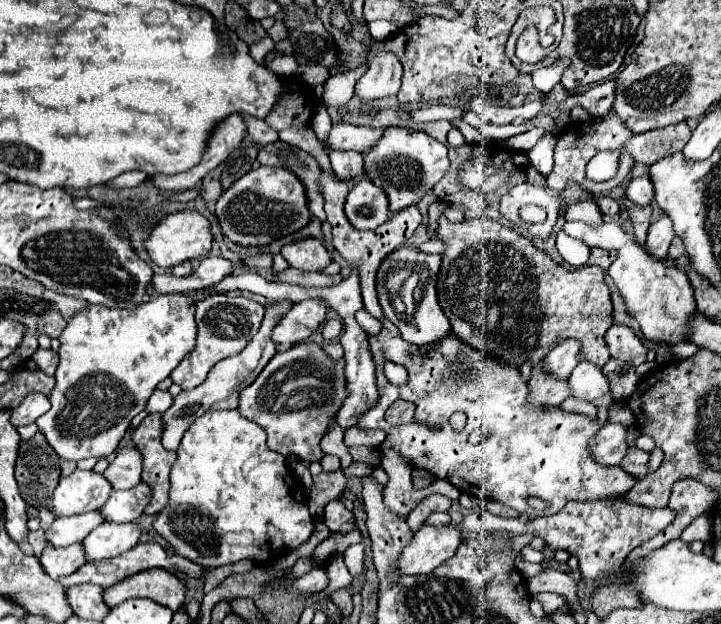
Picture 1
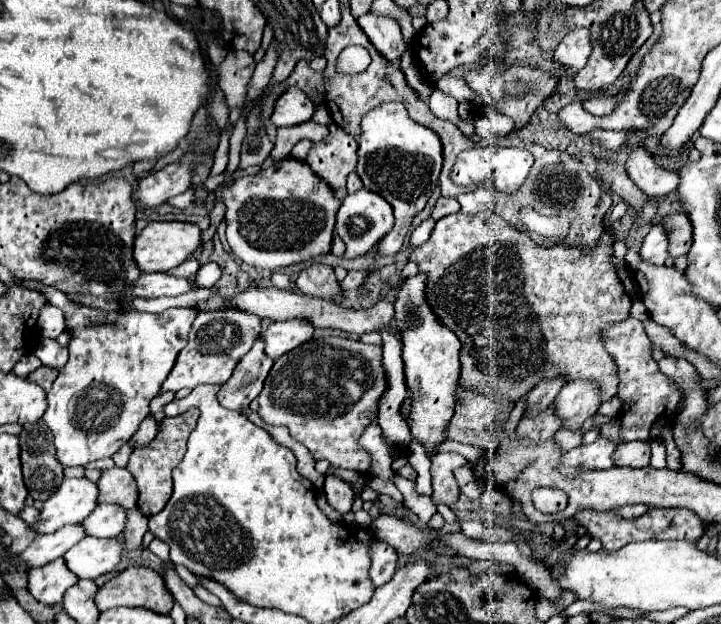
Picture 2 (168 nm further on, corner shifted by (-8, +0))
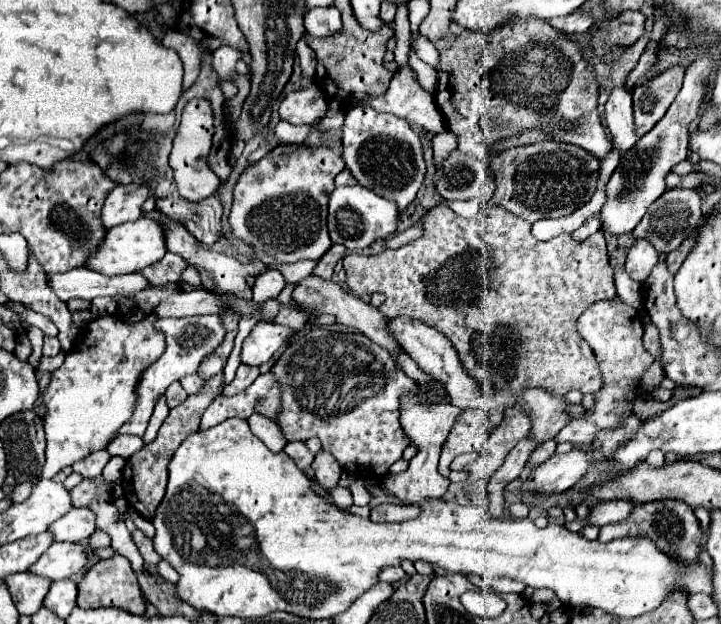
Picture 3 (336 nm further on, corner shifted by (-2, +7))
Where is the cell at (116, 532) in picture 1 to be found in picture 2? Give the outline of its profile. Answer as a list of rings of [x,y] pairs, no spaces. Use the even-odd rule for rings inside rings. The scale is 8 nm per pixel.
[[[88,536],[80,540],[76,546],[72,546],[64,554],[64,560],[66,560],[66,566],[78,578],[96,580],[98,576],[116,570],[116,566],[120,564],[122,552],[124,552],[124,542],[120,538],[96,540]]]

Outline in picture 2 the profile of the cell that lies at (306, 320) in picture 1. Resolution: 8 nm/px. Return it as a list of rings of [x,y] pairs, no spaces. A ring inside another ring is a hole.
[[[282,320],[282,322],[272,322],[262,332],[262,338],[266,342],[266,354],[272,360],[276,360],[282,354],[308,342],[312,334],[314,328],[312,324],[308,324],[308,320]]]

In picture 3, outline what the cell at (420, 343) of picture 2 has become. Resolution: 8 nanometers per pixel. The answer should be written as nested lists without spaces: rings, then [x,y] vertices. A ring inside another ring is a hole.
[[[422,389],[422,395],[426,395],[426,399],[432,399],[424,407],[416,403],[414,395],[402,397],[402,417],[400,417],[402,429],[410,437],[412,445],[418,447],[418,455],[410,461],[408,471],[384,479],[384,487],[388,491],[392,491],[404,505],[414,505],[414,503],[418,503],[422,499],[432,499],[432,497],[438,499],[438,497],[442,497],[446,493],[450,481],[438,473],[438,457],[440,457],[442,443],[446,441],[450,429],[454,427],[454,423],[458,421],[460,413],[462,413],[452,403],[442,403],[442,399],[436,393],[432,393],[430,389]]]

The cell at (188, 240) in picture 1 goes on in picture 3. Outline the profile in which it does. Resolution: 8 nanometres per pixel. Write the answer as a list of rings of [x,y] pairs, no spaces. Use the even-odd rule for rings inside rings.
[[[140,217],[134,223],[126,223],[126,225],[116,225],[114,229],[110,229],[106,233],[106,237],[102,239],[102,245],[98,249],[94,249],[94,253],[88,257],[88,261],[84,263],[86,269],[114,277],[114,275],[122,275],[122,273],[138,273],[140,269],[160,261],[166,255],[166,245],[164,245],[164,229],[148,217]]]

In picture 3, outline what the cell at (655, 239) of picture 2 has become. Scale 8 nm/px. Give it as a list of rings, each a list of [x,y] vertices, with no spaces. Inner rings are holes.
[[[644,239],[634,241],[626,257],[626,273],[634,279],[644,283],[646,277],[652,273],[654,265],[658,263],[658,251]]]

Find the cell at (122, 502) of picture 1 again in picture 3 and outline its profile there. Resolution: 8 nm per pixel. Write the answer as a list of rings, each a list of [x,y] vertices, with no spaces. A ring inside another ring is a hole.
[[[70,509],[64,517],[60,517],[54,525],[48,529],[54,535],[54,541],[70,541],[70,543],[82,543],[82,539],[90,537],[96,531],[94,525],[94,513],[90,509]]]

